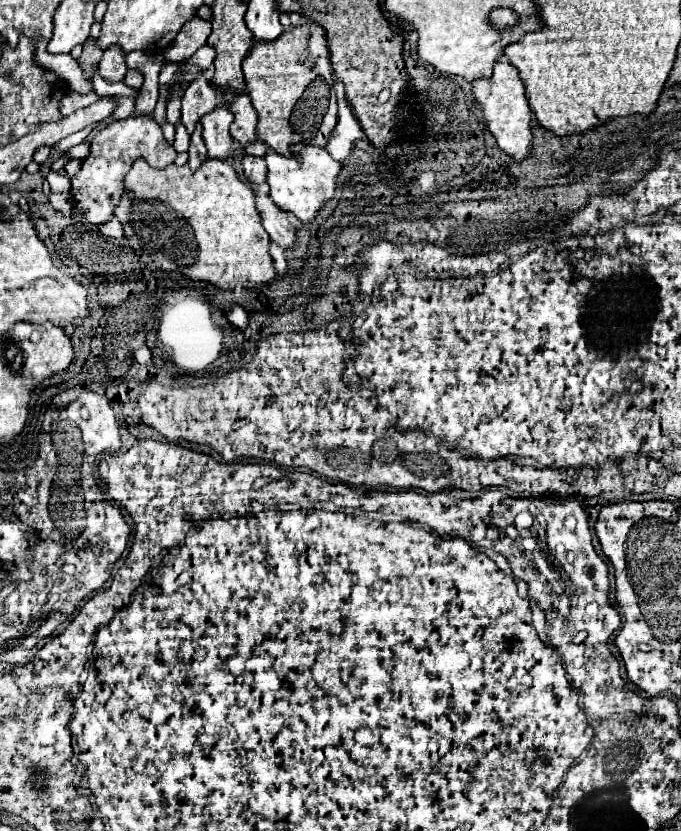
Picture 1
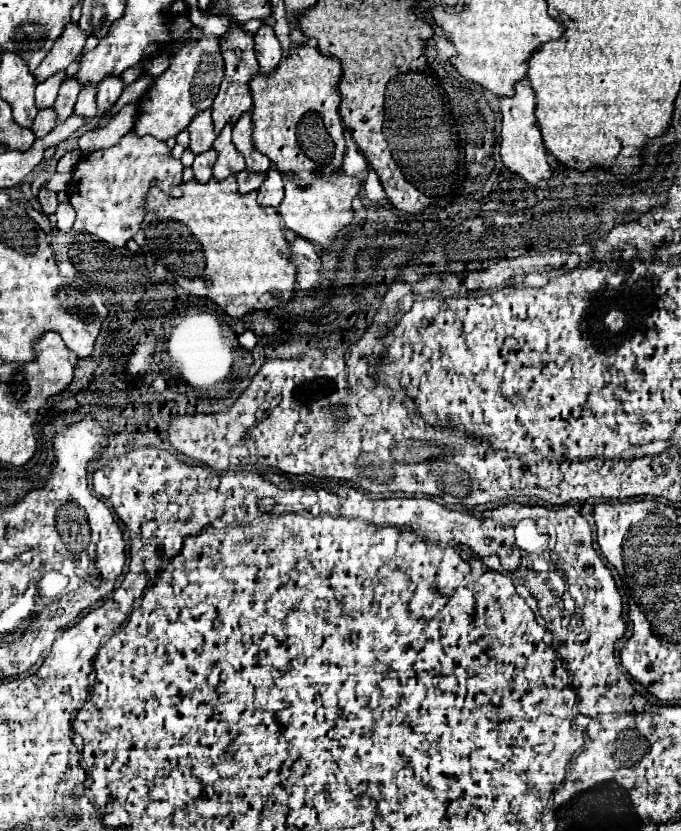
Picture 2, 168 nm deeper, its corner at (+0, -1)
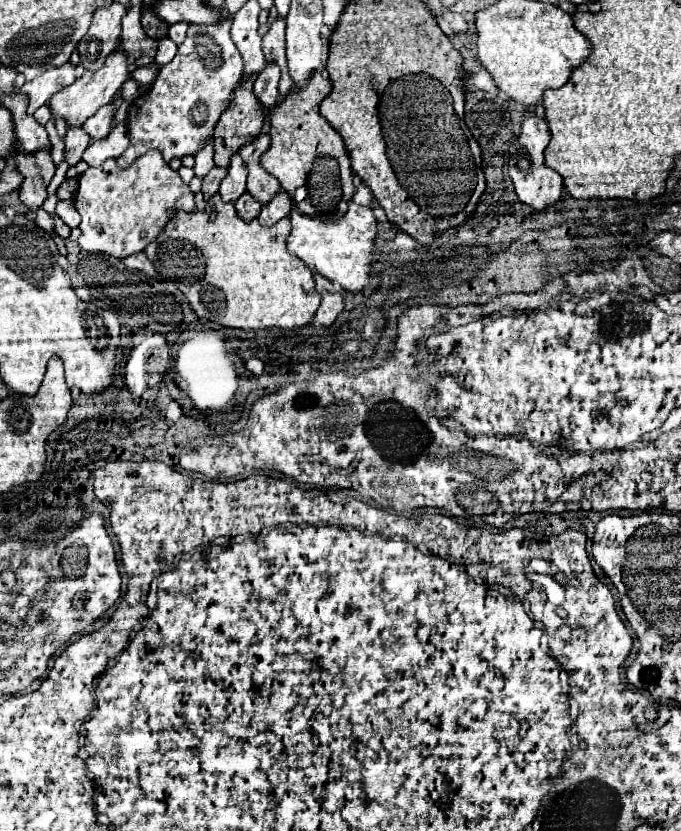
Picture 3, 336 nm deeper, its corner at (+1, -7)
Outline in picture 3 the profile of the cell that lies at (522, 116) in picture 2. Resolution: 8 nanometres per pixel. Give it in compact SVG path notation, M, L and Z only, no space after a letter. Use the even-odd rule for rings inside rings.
M525 114L521 136L509 146L509 174L515 184L515 192L523 204L531 206L537 212L545 212L549 206L559 202L563 194L563 178L555 170L545 166L545 148L549 140L551 134L547 122L537 118L535 114Z

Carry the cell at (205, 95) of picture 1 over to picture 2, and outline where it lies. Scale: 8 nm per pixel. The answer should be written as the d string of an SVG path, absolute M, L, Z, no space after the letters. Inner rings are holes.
M204 110L196 118L192 118L192 122L188 126L188 132L190 132L190 150L194 154L200 154L200 152L208 150L212 146L214 138L216 138L214 124L212 124L212 112Z

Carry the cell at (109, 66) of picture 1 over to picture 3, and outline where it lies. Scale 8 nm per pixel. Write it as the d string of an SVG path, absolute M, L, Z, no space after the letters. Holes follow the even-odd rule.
M107 104L103 106L95 116L91 116L85 124L83 130L91 140L105 140L111 132L111 124L113 124L113 112L115 112L115 104Z

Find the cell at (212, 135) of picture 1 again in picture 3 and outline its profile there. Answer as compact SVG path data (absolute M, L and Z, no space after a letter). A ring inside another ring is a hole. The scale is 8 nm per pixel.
M235 154L235 158L231 158L227 178L221 182L219 194L223 202L235 202L245 192L245 182L247 182L247 166L243 166L243 160L239 158L239 154Z

